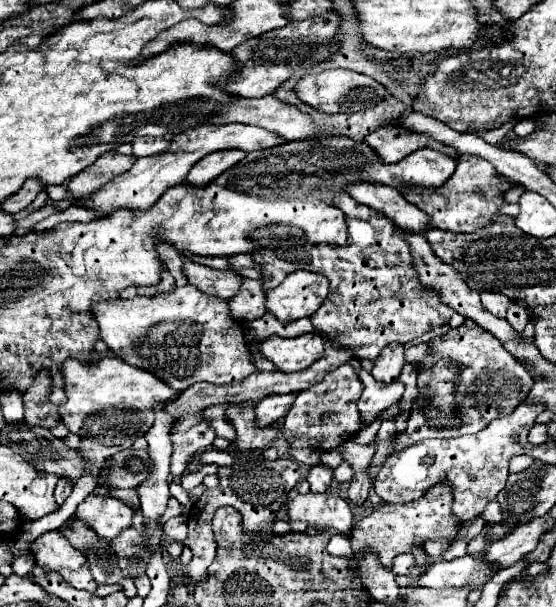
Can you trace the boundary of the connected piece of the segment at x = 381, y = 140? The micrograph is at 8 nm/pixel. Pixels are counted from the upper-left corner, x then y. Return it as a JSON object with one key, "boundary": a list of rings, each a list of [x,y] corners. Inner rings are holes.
{"boundary":[[[396,125],[380,127],[374,133],[370,133],[364,141],[370,147],[374,147],[374,151],[386,163],[396,163],[396,161],[404,159],[406,155],[410,155],[410,153],[414,153],[416,149],[422,149],[422,147],[430,147],[430,149],[436,149],[436,151],[446,153],[446,155],[452,151],[448,145],[436,143],[436,141],[428,139],[426,135],[408,133],[408,131],[404,131],[404,129],[396,127]]]}

